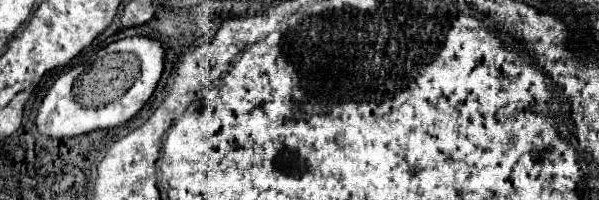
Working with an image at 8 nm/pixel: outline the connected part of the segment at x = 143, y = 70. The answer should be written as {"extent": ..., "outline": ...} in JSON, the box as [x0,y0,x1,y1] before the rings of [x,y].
{"extent":[35,36,163,140],"outline":[[[143,36],[117,40],[93,54],[87,64],[70,68],[53,82],[37,110],[35,130],[41,136],[63,140],[93,130],[107,130],[119,126],[143,108],[143,104],[153,94],[161,72],[163,48],[157,40]]]}

